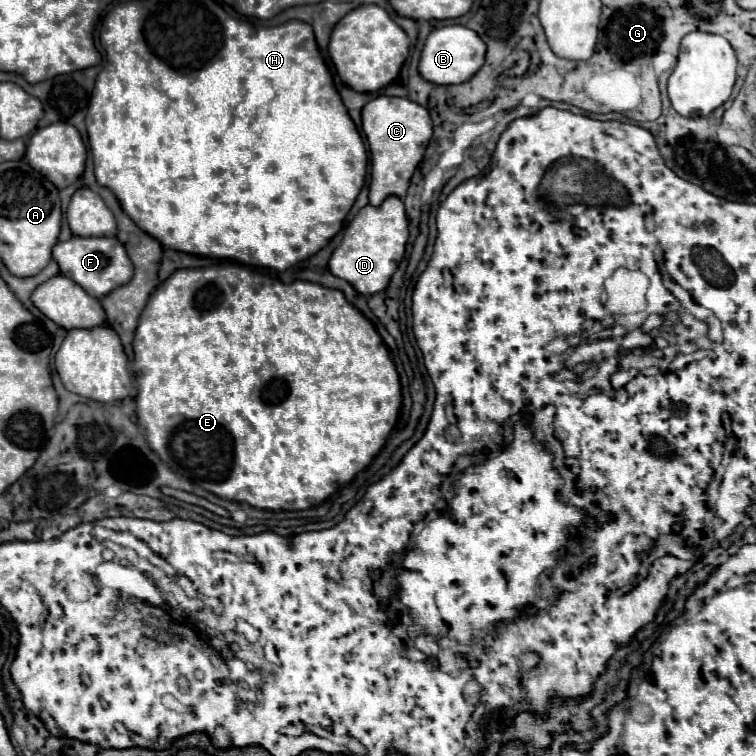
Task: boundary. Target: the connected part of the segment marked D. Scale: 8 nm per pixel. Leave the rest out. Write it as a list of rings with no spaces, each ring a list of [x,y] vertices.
[[[388,197],[380,207],[366,205],[344,229],[344,239],[332,253],[328,263],[330,271],[348,281],[358,293],[374,295],[388,287],[392,273],[398,269],[406,253],[408,241],[408,217],[404,213],[404,203],[398,197]]]

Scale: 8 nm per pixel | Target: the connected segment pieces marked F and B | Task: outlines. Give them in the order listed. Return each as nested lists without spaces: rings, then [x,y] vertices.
[[[72,237],[68,241],[58,241],[52,249],[56,263],[64,277],[76,281],[92,297],[104,297],[112,289],[128,283],[134,273],[134,265],[116,237]]]
[[[446,25],[446,27],[434,29],[428,35],[418,69],[426,81],[436,85],[464,83],[484,65],[484,55],[486,55],[486,45],[472,29],[464,25]]]

